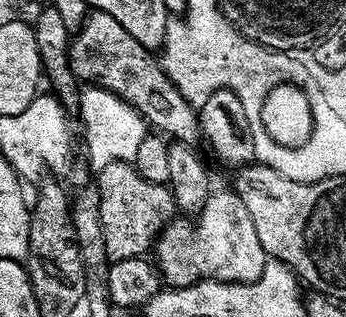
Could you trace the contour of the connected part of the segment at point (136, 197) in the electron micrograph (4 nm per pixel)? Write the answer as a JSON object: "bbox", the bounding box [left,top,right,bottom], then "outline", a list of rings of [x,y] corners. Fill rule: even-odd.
{"bbox":[98,162,177,263],"outline":[[[111,162],[99,167],[98,185],[101,194],[101,218],[103,239],[106,240],[106,256],[110,263],[130,260],[147,255],[164,227],[177,217],[176,201],[171,189],[165,184],[153,184],[136,171],[132,162]]]}

